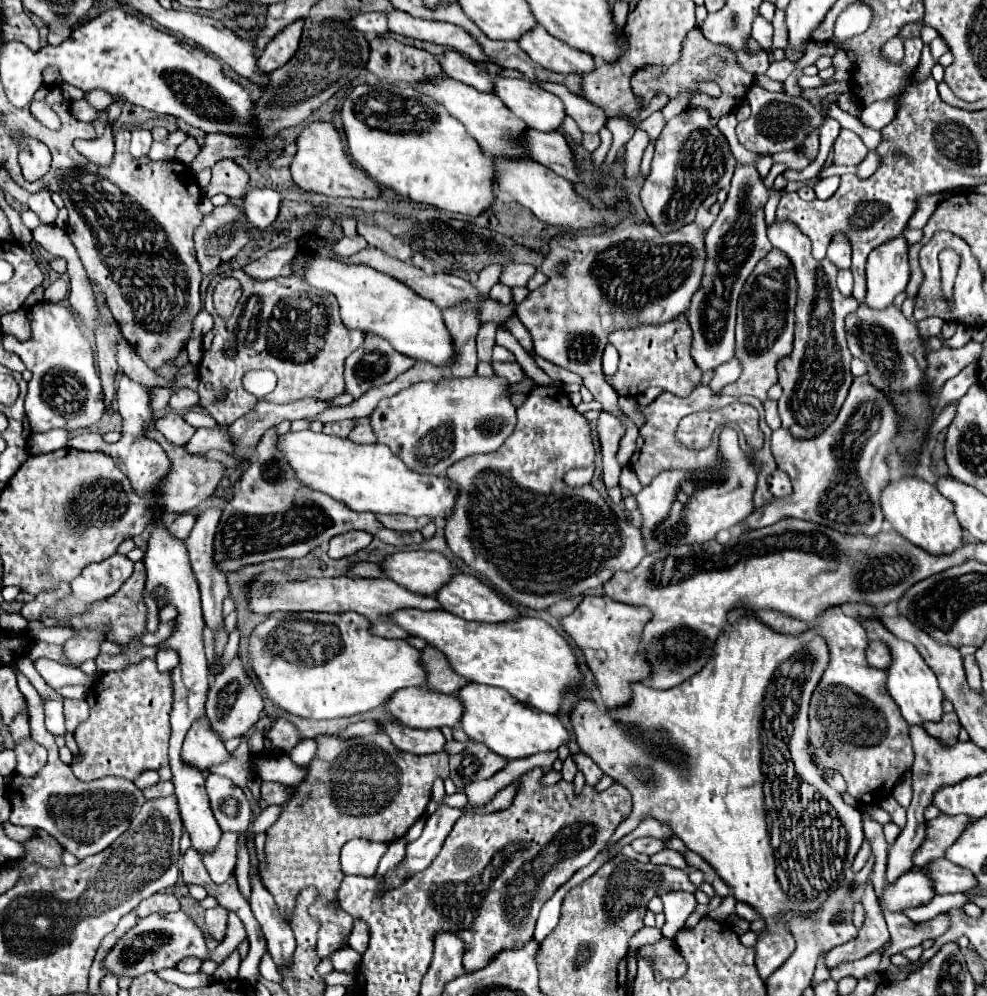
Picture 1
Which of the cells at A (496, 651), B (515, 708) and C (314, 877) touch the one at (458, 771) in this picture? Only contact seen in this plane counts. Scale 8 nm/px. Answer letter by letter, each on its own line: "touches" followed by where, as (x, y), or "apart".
A: apart
B: touches (490, 749)
C: touches (448, 765)

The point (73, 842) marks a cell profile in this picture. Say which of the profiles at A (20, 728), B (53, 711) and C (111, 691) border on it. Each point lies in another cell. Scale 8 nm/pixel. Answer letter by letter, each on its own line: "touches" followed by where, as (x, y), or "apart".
A: touches (29, 724)
B: touches (44, 722)
C: touches (97, 778)

